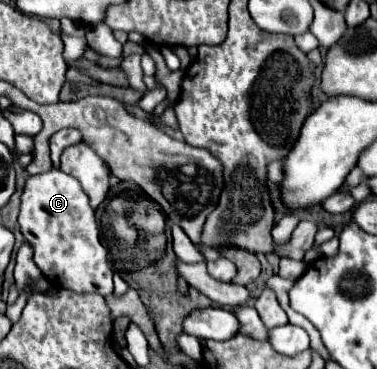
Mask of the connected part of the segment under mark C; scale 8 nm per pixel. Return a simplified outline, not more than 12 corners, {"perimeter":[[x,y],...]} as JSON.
{"perimeter":[[62,169],[32,175],[20,231],[52,287],[110,295],[94,209]]}

